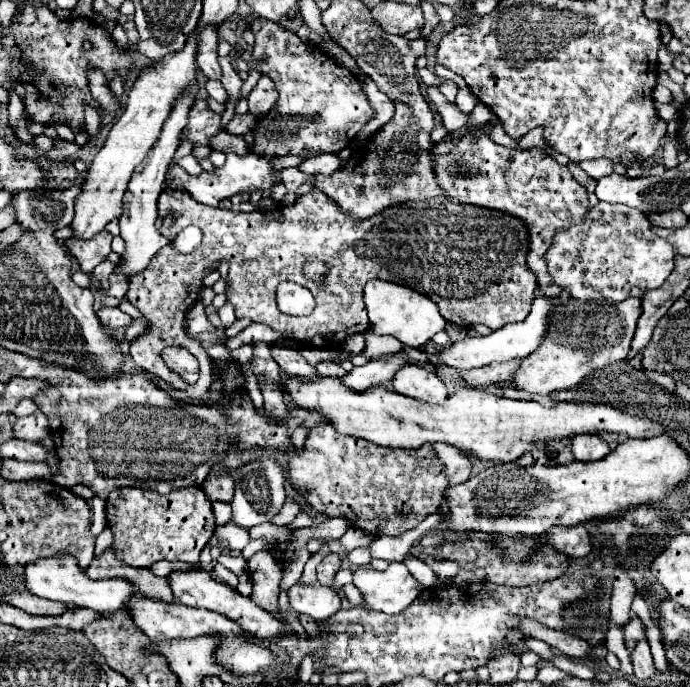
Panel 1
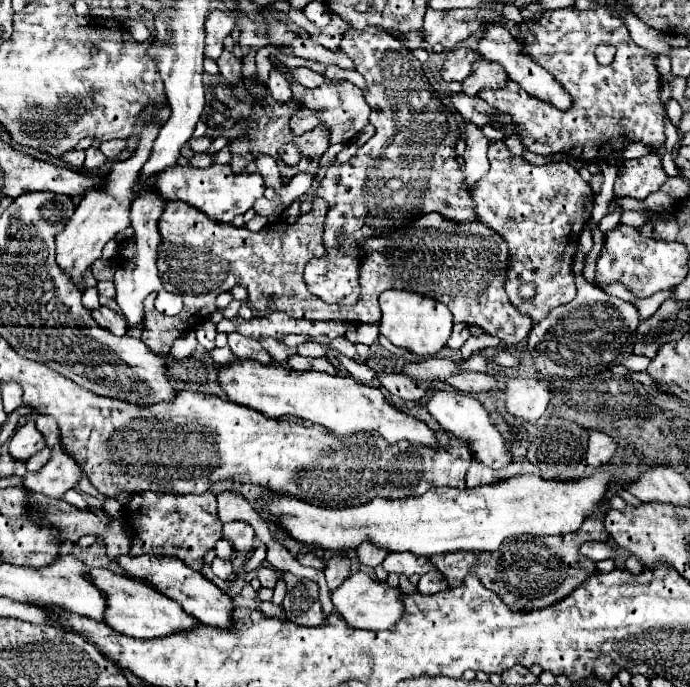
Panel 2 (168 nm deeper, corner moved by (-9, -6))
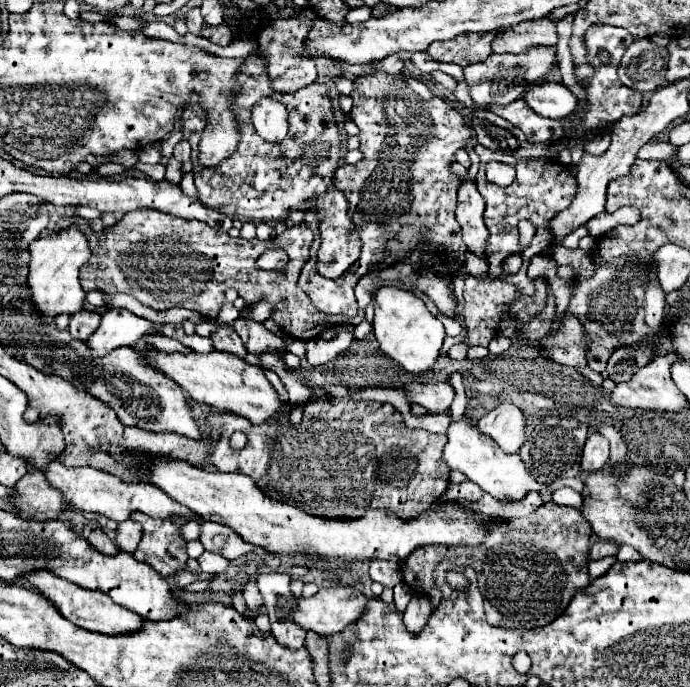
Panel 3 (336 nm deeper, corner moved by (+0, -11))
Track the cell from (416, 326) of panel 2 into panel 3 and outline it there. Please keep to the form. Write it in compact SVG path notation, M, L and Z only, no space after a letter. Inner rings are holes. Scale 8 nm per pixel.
M381 287L375 295L373 333L379 341L381 351L401 363L409 373L423 373L433 369L445 339L441 321L427 311L423 301L409 291L399 291L393 287Z

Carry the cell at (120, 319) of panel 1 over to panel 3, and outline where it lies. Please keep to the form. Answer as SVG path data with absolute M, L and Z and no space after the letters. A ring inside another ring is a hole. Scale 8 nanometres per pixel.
M79 311L77 315L71 315L71 325L69 325L69 333L73 339L85 341L89 335L93 335L93 331L99 327L101 323L101 315L95 311Z

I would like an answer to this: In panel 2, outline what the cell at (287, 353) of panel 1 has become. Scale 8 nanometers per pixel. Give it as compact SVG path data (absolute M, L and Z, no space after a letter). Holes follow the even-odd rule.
M260 338L264 350L272 356L274 362L282 362L286 364L290 360L290 356L296 354L296 348L288 348L282 340L276 340L276 338Z

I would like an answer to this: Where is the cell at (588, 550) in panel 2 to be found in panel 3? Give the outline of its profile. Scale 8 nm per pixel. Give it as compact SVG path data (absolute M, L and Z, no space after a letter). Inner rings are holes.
M597 541L591 549L591 557L593 559L601 559L601 557L609 557L609 555L617 555L619 545L617 543L609 543L609 541Z

